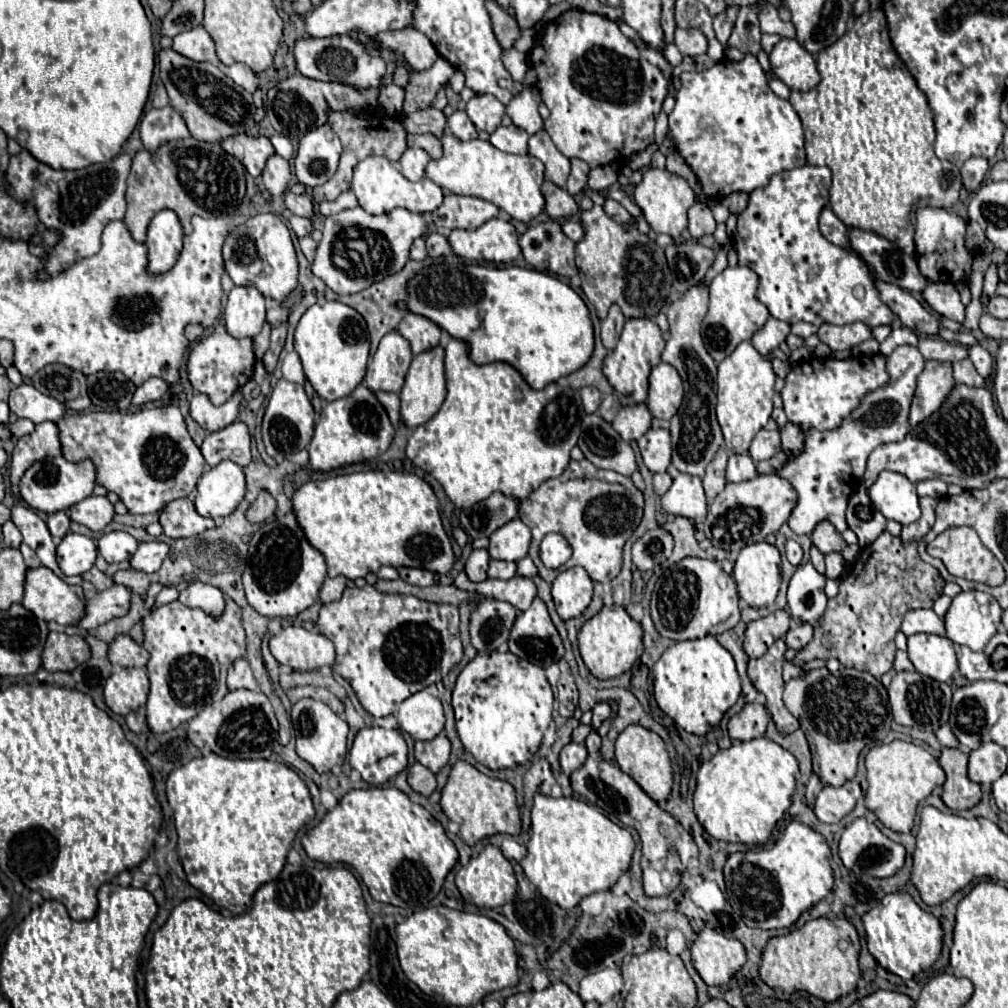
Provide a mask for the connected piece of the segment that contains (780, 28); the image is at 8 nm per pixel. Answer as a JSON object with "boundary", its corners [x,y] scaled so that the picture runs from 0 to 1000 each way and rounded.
{"boundary":[[[758,3],[752,11],[752,21],[754,21],[754,29],[756,33],[770,33],[774,37],[784,37],[788,39],[790,35],[790,29],[786,23],[778,23],[774,17],[772,17],[772,11],[768,5],[764,3]]]}

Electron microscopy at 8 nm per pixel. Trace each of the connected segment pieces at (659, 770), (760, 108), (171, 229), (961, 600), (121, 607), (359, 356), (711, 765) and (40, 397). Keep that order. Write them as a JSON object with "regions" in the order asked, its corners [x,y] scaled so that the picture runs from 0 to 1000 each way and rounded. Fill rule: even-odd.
{"regions":[[[[625,719],[611,733],[611,751],[609,753],[611,753],[613,761],[619,763],[619,767],[623,767],[651,797],[661,795],[661,791],[665,789],[665,783],[667,783],[667,757],[665,757],[663,745],[661,745],[655,729],[639,723],[637,719]]],[[[744,53],[736,61],[718,59],[694,72],[675,72],[675,88],[671,92],[669,108],[663,114],[663,130],[669,146],[685,164],[696,184],[696,189],[704,197],[718,197],[730,189],[746,191],[746,188],[760,184],[762,176],[800,164],[794,116],[786,108],[784,100],[766,92],[752,59]]],[[[169,207],[157,209],[147,223],[147,269],[165,271],[179,253],[183,229],[177,219],[177,213]]],[[[954,586],[944,594],[937,612],[938,632],[964,646],[972,646],[990,628],[992,612],[994,602],[988,600],[988,594],[980,592],[980,588]]],[[[113,578],[109,584],[99,586],[87,594],[87,604],[83,616],[77,620],[81,624],[93,624],[113,612],[123,612],[129,604],[129,582]]],[[[337,299],[312,301],[294,322],[292,346],[300,356],[304,376],[319,396],[331,398],[343,394],[363,372],[363,356],[367,346],[363,318],[353,307]]],[[[760,731],[728,737],[694,759],[687,793],[688,807],[696,820],[712,834],[734,834],[740,838],[760,836],[768,818],[786,799],[790,763],[790,751]]],[[[22,380],[20,384],[14,384],[10,390],[10,408],[18,414],[26,414],[32,420],[42,418],[58,418],[65,412],[67,404],[54,394],[48,394],[34,386],[28,380]]]]}

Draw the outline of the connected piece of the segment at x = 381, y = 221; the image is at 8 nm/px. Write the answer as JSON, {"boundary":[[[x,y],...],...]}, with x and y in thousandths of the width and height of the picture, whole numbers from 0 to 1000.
{"boundary":[[[357,205],[337,209],[335,213],[327,213],[321,221],[321,235],[313,247],[310,271],[335,293],[355,291],[369,281],[399,269],[407,257],[409,239],[421,235],[423,229],[423,213],[405,207],[391,207],[383,213],[367,213]]]}

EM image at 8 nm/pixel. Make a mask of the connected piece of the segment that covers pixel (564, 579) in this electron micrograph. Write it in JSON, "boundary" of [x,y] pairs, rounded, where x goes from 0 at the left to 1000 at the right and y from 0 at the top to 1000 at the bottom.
{"boundary":[[[579,563],[558,566],[548,578],[548,592],[556,614],[575,612],[587,596],[587,574]]]}

